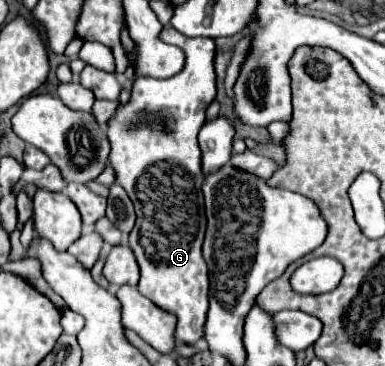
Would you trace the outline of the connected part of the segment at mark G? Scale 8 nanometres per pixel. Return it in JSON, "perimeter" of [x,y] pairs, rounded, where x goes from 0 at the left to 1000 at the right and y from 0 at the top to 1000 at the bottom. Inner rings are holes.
{"perimeter":[[[444,68],[426,74],[416,107],[455,123],[481,145],[481,178],[460,205],[439,216],[356,210],[340,243],[340,276],[309,287],[299,320],[283,331],[278,374],[288,385],[283,445],[299,462],[304,500],[340,538],[356,577],[356,615],[335,637],[335,675],[366,735],[361,795],[392,817],[408,839],[460,866],[455,932],[506,943],[532,910],[532,855],[543,844],[543,757],[538,724],[522,702],[527,637],[532,637],[532,566],[527,566],[527,473],[522,413],[512,396],[512,363],[532,336],[532,303],[558,270],[556,107],[481,101]]]}

